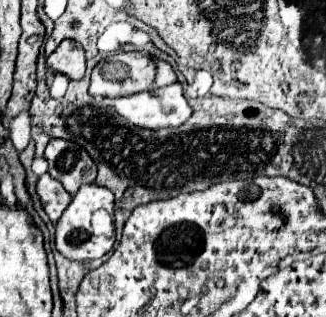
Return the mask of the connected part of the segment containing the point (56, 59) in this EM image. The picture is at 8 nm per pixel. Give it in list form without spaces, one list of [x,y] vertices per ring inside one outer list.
[[[65,40],[51,56],[47,56],[45,66],[53,72],[65,74],[69,80],[81,80],[85,74],[85,52],[77,42]]]

